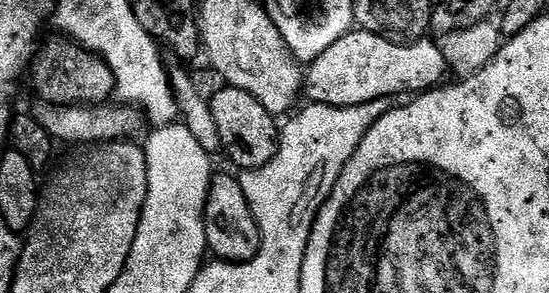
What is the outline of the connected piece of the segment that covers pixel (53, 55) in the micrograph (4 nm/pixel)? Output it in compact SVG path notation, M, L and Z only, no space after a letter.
M69 36L62 38L47 37L39 45L36 57L32 62L32 78L38 81L38 86L50 98L59 102L101 103L101 98L115 93L114 73L110 63L101 54L82 46Z

